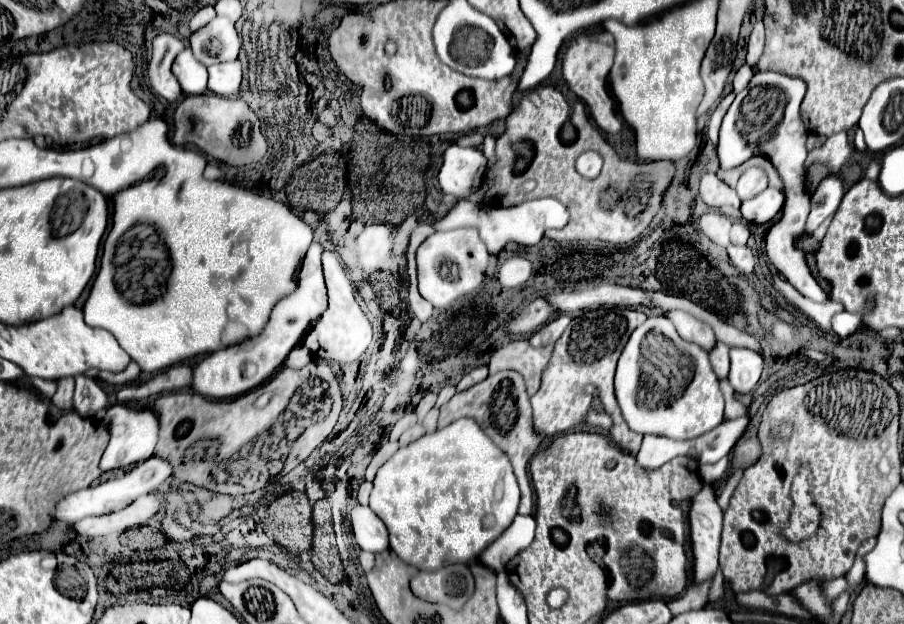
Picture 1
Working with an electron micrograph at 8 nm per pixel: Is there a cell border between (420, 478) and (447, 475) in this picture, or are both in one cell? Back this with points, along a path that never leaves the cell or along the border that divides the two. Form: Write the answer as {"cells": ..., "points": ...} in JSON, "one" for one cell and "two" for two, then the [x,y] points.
{"cells":"one","points":[[434,484]]}

